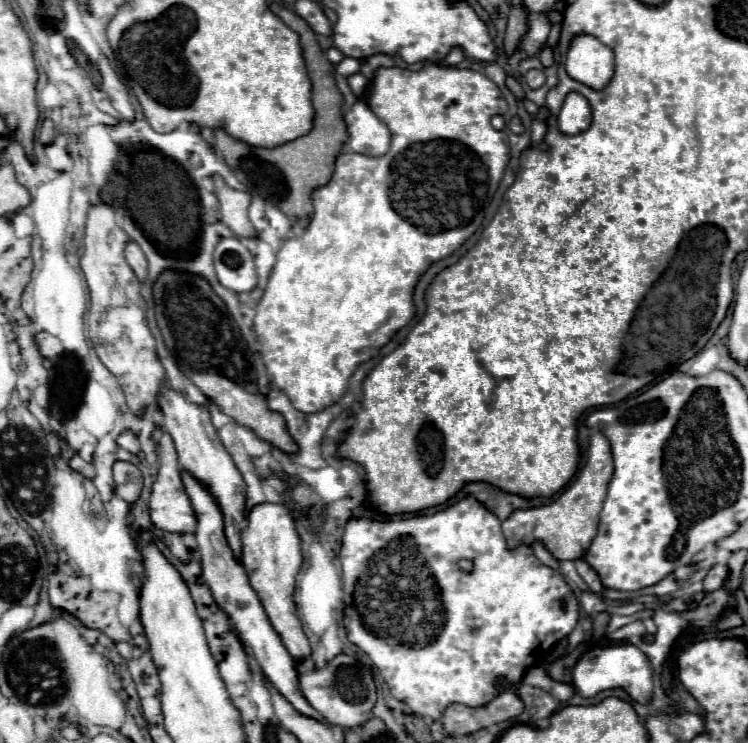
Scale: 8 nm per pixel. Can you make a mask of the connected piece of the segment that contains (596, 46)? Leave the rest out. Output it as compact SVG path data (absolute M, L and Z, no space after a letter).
M576 36L568 50L566 72L570 78L588 84L588 88L604 88L614 72L612 50L594 36Z

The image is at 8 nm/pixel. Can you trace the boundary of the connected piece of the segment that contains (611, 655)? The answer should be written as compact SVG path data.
M610 644L590 648L574 666L574 688L584 698L594 698L596 694L612 688L624 688L634 702L648 704L654 694L652 664L648 656L634 644Z

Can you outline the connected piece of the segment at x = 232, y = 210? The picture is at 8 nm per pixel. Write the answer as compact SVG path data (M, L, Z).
M214 174L216 184L216 196L220 202L220 220L236 234L236 236L256 236L254 226L248 218L248 206L250 206L250 194L230 188L222 176Z

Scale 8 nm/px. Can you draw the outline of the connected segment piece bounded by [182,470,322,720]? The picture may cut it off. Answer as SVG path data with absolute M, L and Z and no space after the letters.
M182 470L182 482L184 482L184 488L194 506L196 518L198 518L194 536L198 542L202 576L204 576L206 584L210 586L216 604L228 614L234 632L252 646L254 656L256 656L264 676L284 694L284 698L290 700L300 714L322 720L320 712L316 712L308 704L308 700L304 700L304 694L300 692L300 682L296 676L296 662L284 648L280 636L276 636L272 624L268 624L268 616L264 616L264 608L258 600L258 594L252 592L252 586L248 584L248 574L244 572L244 566L232 556L232 548L228 548L228 542L224 540L224 516L220 516L220 508L216 508L216 500L212 500L212 496L208 496L208 488L204 488L204 484L196 484L196 480L192 480L192 476L188 476L188 472L184 472L184 470Z

